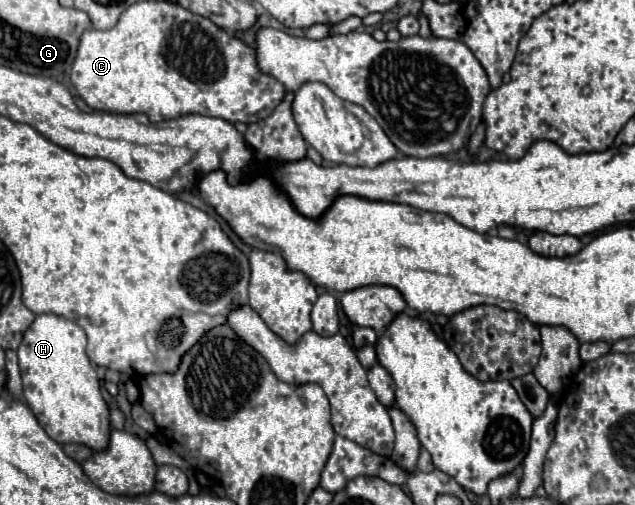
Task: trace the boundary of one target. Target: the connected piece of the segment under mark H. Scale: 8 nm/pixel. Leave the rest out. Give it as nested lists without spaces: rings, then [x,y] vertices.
[[[40,314],[18,346],[24,398],[40,426],[58,444],[78,442],[92,450],[104,450],[110,438],[110,412],[100,392],[100,380],[86,356],[86,332],[72,320],[56,314]]]

